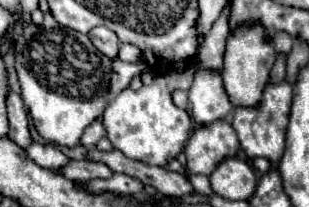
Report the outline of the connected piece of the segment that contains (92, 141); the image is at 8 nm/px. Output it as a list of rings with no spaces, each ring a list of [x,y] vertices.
[[[96,119],[90,127],[84,129],[84,133],[82,133],[82,137],[80,137],[80,145],[84,145],[84,147],[94,147],[94,145],[98,143],[98,139],[102,139],[104,135],[106,135],[106,131],[104,131],[104,127],[102,127],[102,121]]]

